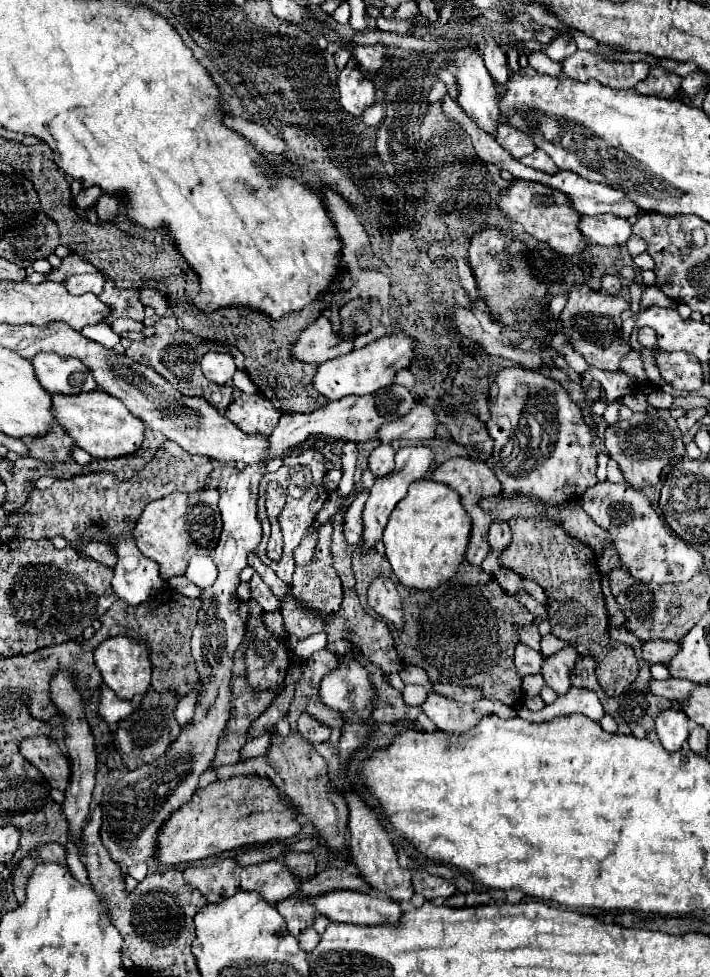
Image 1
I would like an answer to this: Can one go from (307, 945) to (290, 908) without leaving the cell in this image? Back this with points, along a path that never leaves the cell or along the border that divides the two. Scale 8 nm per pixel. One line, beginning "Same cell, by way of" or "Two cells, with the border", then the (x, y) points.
Two cells, with the border (298, 937), (307, 929), (313, 927)

